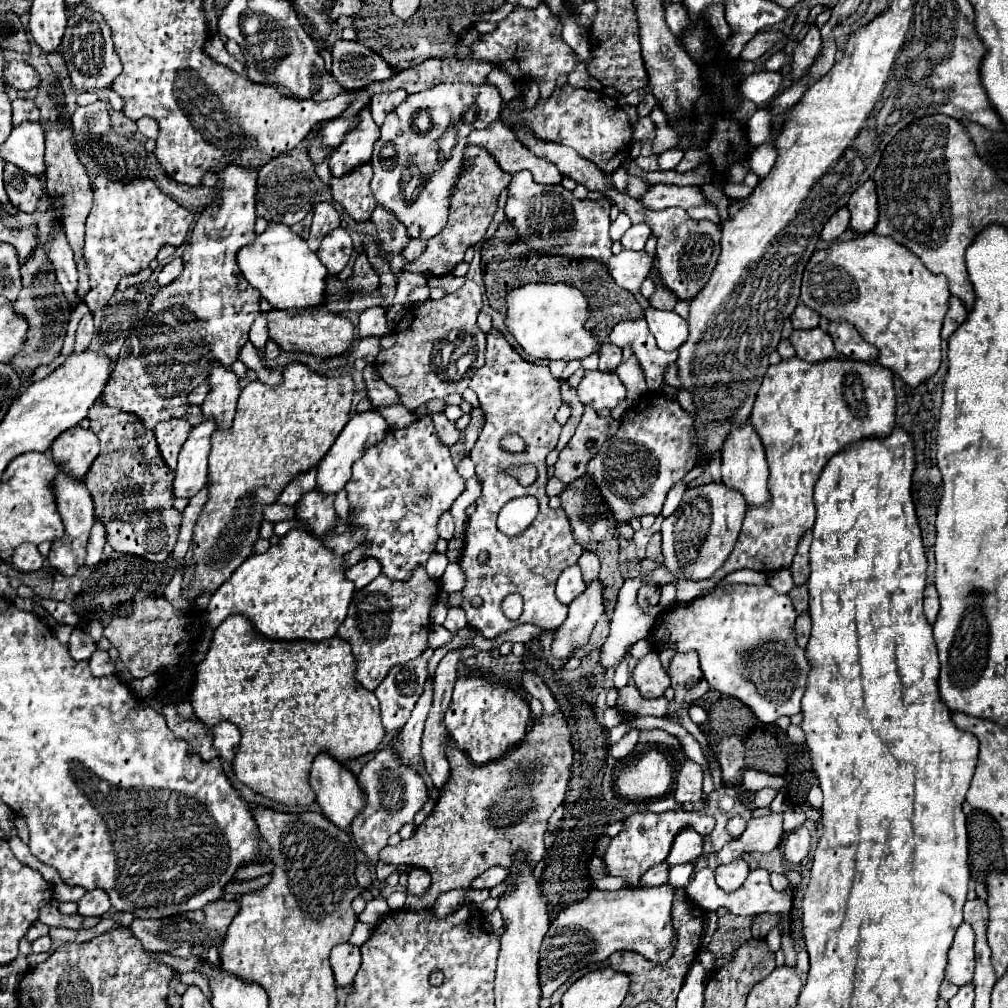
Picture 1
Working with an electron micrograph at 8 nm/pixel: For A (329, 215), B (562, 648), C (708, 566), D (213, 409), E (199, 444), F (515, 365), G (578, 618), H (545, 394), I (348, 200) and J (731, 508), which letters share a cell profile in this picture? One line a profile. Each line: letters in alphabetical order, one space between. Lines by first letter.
A
B G
C J
D
E
F H
I

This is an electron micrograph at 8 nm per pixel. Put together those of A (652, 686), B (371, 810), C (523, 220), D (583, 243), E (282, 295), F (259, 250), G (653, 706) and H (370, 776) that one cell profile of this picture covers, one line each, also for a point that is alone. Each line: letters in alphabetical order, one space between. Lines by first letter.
A
B H
C D
E F
G

